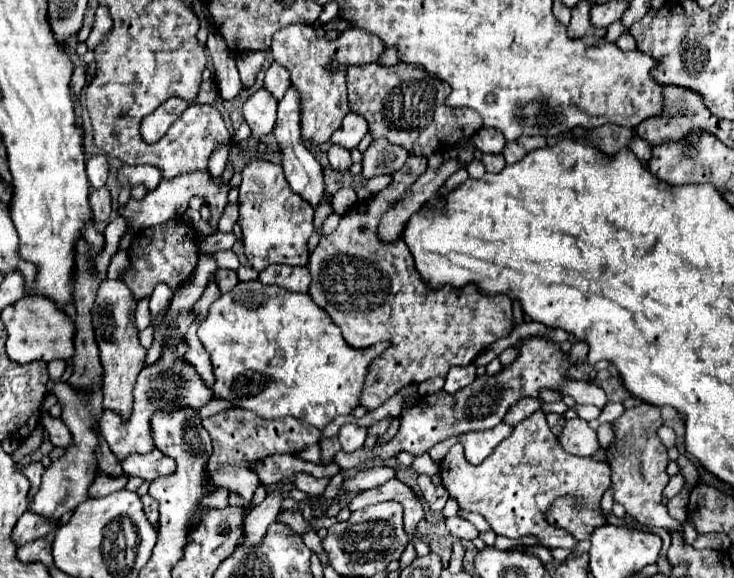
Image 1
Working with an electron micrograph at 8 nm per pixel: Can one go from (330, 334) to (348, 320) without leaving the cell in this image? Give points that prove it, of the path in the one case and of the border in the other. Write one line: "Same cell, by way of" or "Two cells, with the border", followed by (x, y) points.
Two cells, with the border (312, 299), (313, 302), (317, 303), (317, 306), (320, 306), (329, 314), (331, 320), (341, 329), (343, 338), (349, 346), (363, 349), (382, 342)

